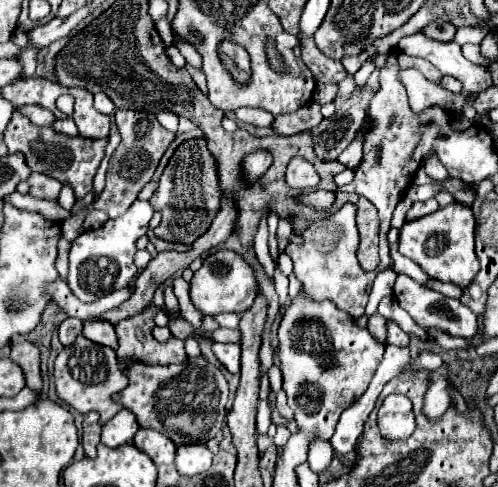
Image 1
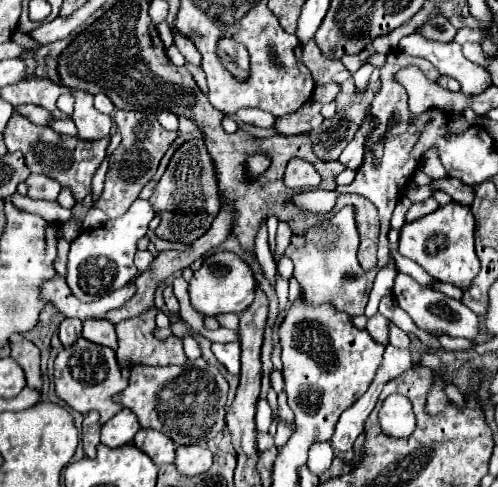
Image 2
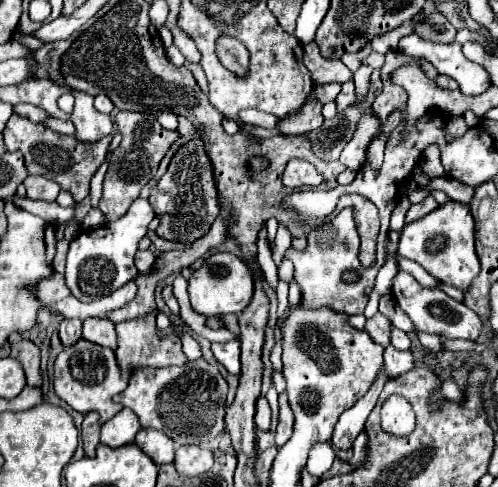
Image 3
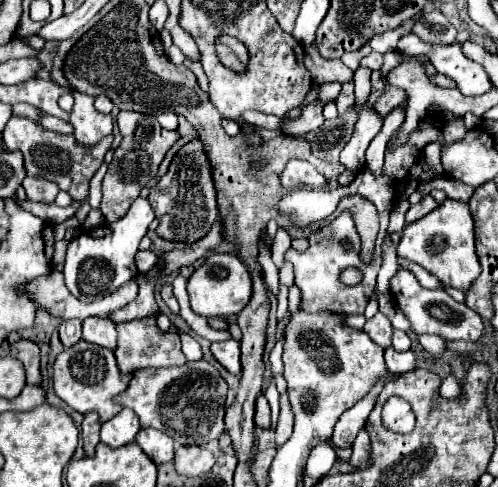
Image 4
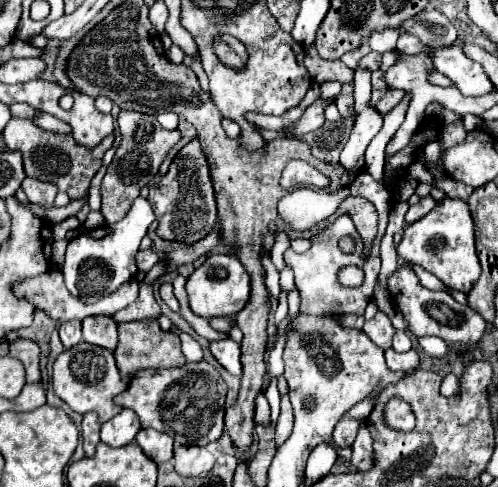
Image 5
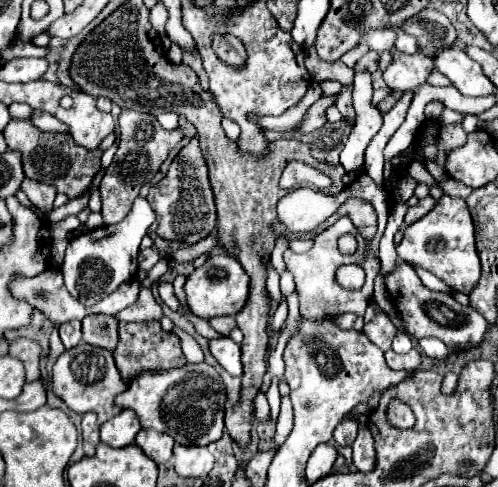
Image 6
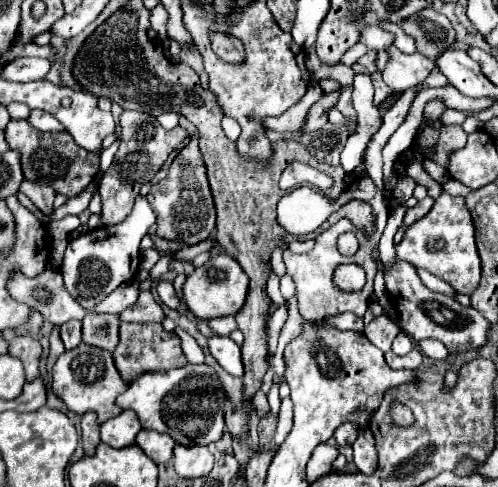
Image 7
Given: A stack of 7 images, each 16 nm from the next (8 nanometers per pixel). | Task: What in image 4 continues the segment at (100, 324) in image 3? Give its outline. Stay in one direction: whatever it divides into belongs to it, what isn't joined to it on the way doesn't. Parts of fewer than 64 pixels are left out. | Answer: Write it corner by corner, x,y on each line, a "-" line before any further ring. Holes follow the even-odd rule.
92,316
82,322
84,326
84,340
96,346
104,346
114,350
116,348
116,322
112,322
108,316

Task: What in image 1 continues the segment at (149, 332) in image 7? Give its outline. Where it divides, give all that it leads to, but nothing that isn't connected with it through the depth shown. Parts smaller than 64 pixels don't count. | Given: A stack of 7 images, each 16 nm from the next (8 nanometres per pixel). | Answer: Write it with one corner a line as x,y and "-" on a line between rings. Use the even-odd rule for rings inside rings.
152,306
144,310
138,316
126,318
116,324
118,334
118,360
120,364
126,364
126,360
132,362
144,362
144,364
184,364
186,352
182,348
182,340
170,336
168,342
158,342
152,336
154,330
154,316
160,308

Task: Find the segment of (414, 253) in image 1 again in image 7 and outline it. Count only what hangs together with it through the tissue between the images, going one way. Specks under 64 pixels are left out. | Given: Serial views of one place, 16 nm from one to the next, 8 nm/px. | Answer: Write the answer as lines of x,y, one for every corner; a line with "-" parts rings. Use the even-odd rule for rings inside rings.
442,192
436,198
432,210
406,230
402,242
396,246
396,254
398,258
412,262
416,268
424,268
442,278
454,286
458,294
472,296
476,284
480,284
482,264
474,240
474,224
462,196
450,196

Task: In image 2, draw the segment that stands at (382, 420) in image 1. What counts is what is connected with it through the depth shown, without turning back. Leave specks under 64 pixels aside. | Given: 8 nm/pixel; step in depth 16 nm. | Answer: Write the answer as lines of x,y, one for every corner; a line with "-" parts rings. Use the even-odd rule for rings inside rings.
400,394
388,396
380,408
380,424
390,436
410,436
414,432
412,404

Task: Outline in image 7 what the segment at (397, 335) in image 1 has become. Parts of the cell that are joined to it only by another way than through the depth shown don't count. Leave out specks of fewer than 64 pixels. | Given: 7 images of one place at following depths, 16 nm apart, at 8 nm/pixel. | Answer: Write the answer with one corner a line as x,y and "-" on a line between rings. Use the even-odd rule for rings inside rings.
400,332
400,334
396,336
394,344
392,344
392,352
396,352
398,356
404,356
404,354
408,354
410,350
412,350
412,340
410,340
404,332

